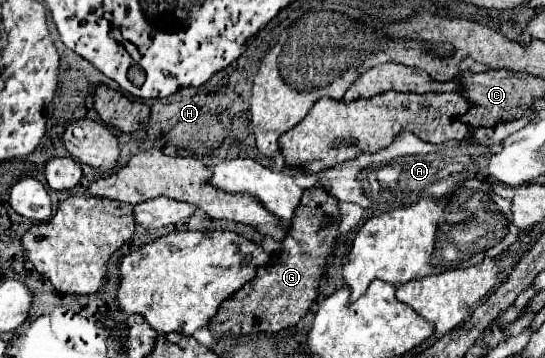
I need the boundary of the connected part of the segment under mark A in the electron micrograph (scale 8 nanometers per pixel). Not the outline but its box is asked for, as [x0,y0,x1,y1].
[318,128,494,212]

